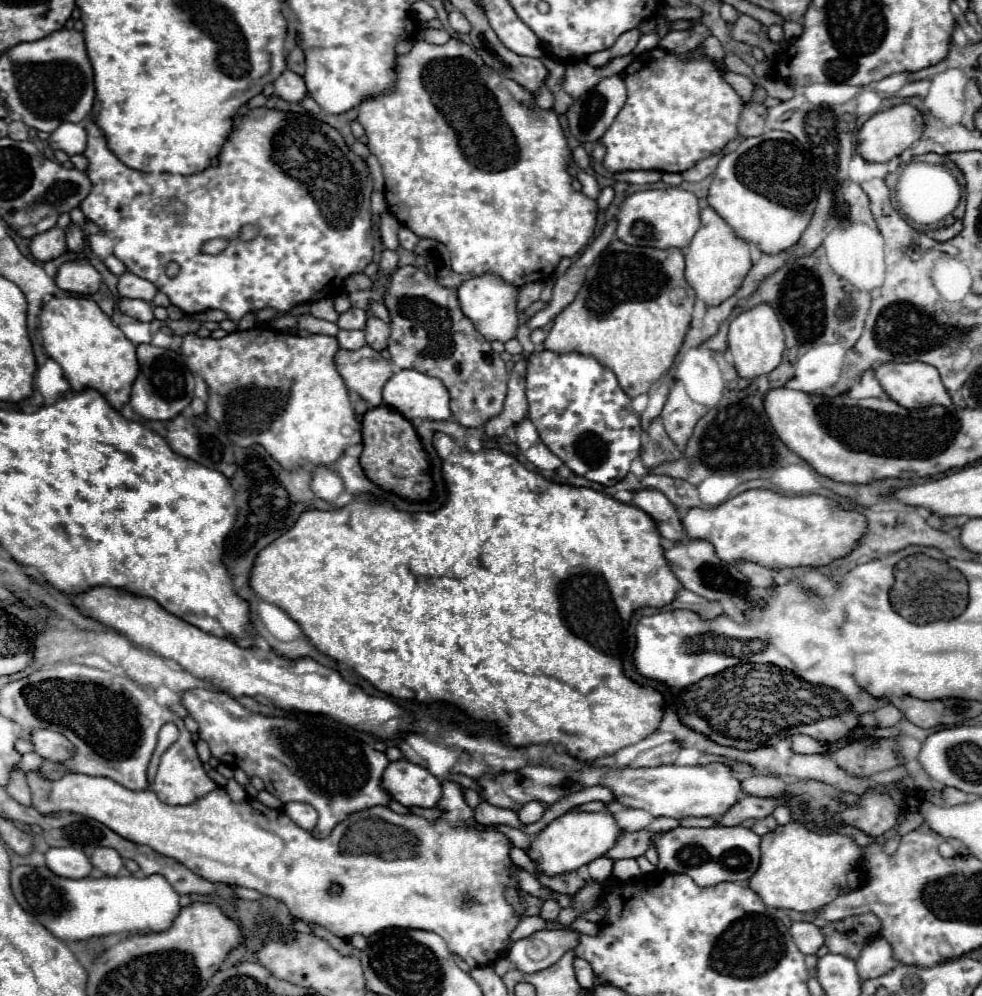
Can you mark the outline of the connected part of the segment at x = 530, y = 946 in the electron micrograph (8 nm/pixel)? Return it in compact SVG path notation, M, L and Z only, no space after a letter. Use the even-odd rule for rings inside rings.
M543 929L527 939L515 941L505 955L517 971L537 973L541 969L551 967L561 959L565 951L573 949L577 945L577 935L579 933L571 929Z

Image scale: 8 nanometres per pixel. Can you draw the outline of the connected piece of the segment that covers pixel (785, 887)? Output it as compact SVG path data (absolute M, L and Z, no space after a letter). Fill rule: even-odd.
M787 823L761 839L759 871L755 871L755 875L747 881L747 887L755 891L769 909L817 913L841 891L859 885L861 857L863 849L845 835L817 835L799 823Z

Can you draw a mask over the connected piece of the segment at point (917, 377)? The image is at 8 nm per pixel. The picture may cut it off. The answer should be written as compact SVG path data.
M913 361L913 363L883 363L875 369L875 375L885 389L885 393L899 403L901 407L907 409L919 409L919 407L931 407L931 405L941 405L941 407L953 407L953 401L947 393L947 389L941 383L939 371L933 365Z

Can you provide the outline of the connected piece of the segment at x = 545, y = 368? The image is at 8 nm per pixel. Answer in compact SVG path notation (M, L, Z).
M533 351L527 363L527 401L531 423L537 427L541 441L555 453L575 475L581 475L589 481L611 485L613 479L623 479L629 473L629 467L635 457L641 455L641 421L631 407L631 399L623 393L617 383L617 377L611 369L603 367L593 357L579 353L557 355L553 351Z

